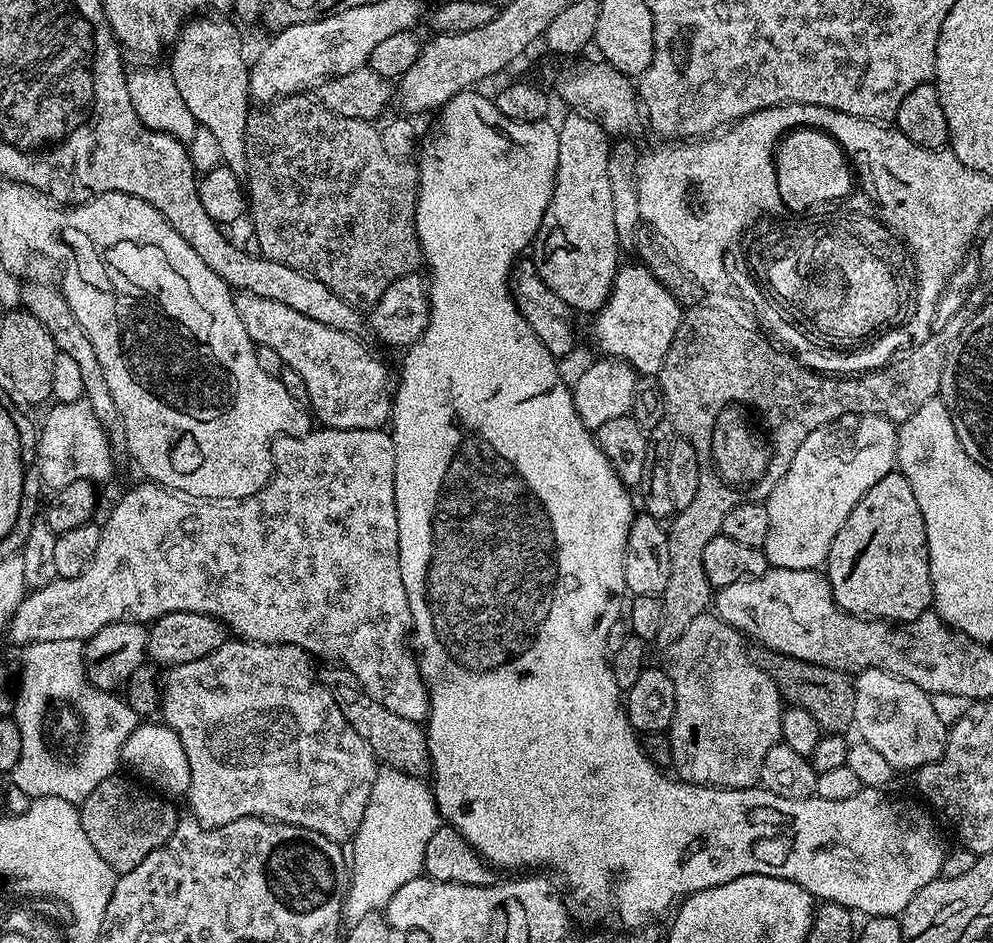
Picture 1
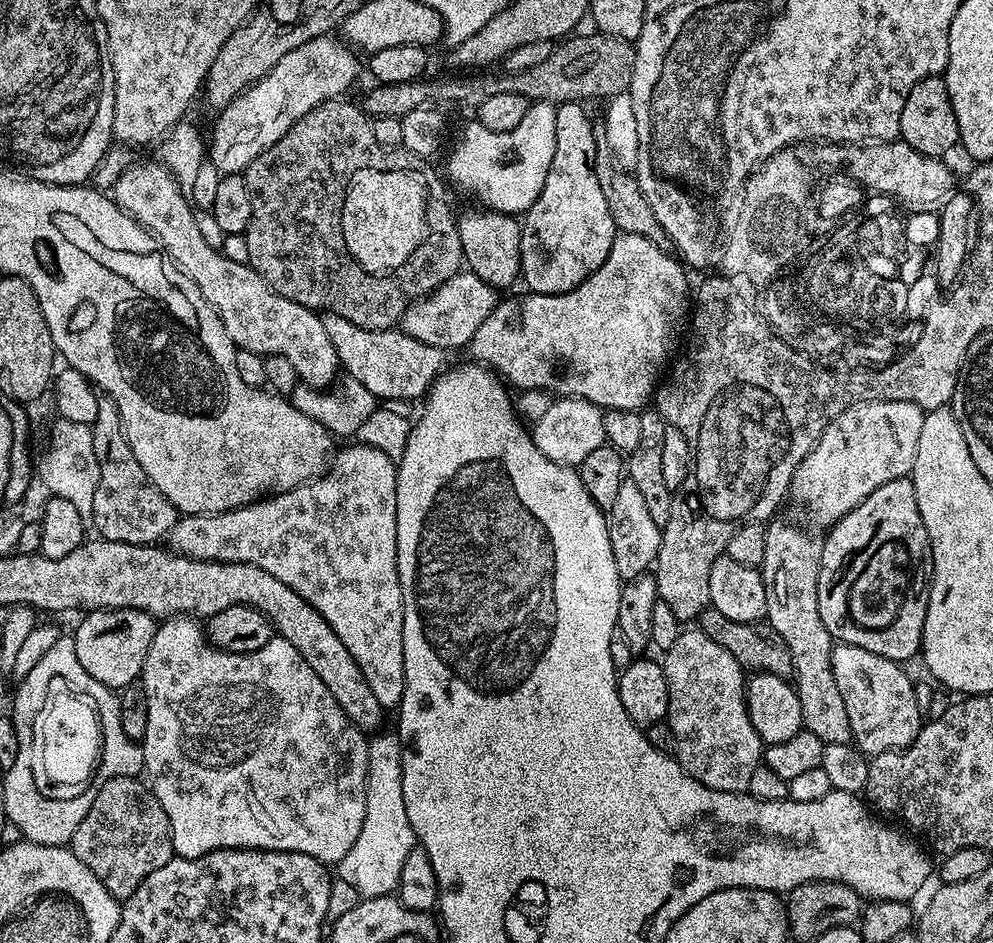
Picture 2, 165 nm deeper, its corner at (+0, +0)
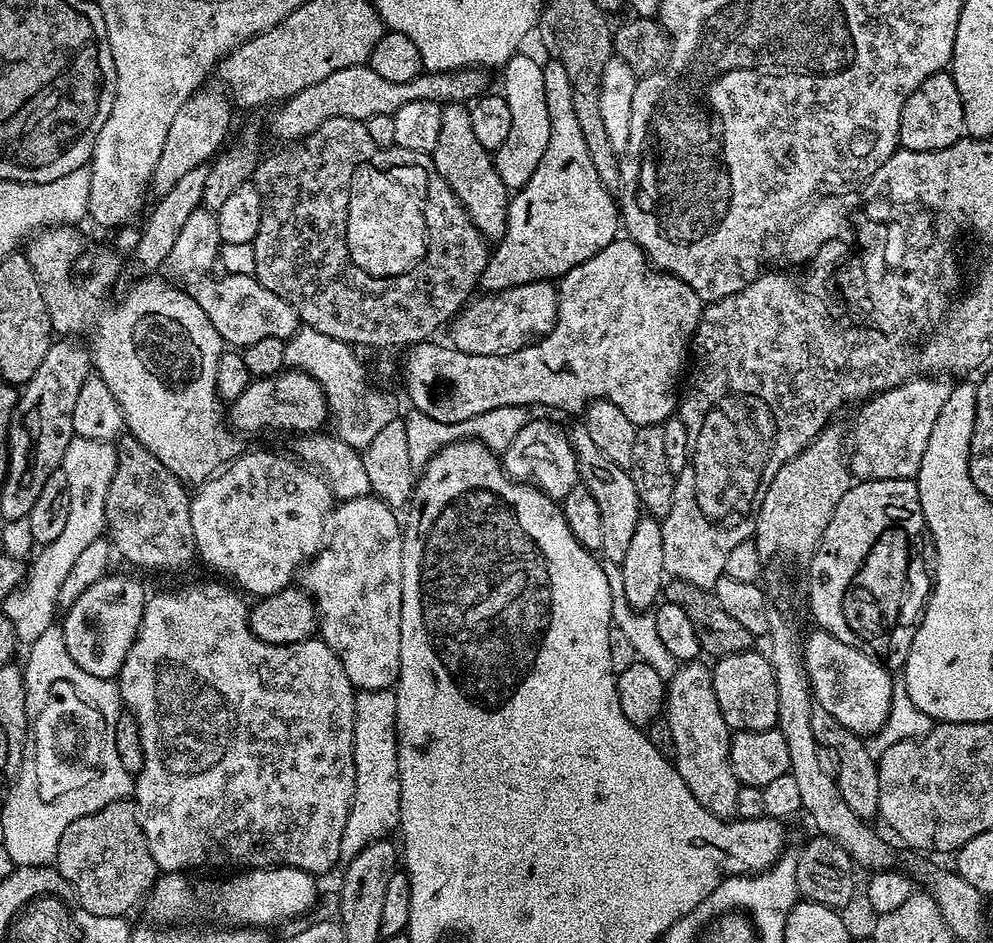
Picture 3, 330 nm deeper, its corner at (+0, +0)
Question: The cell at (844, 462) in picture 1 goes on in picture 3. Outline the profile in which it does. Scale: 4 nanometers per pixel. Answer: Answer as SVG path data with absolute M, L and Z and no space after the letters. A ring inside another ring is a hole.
M917 378L908 380L904 384L891 388L889 392L879 393L859 405L860 413L856 416L856 449L850 452L850 467L852 475L857 481L861 480L910 480L916 475L916 471L922 466L922 454L926 454L926 442L930 442L930 430L934 430L934 422L938 419L938 413L942 410L942 405L946 403L946 398L950 398L952 384L944 381L944 378Z

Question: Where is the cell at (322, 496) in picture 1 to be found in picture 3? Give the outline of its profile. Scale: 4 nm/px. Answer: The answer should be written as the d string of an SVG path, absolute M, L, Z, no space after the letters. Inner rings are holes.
M369 494L362 498L341 500L334 508L334 524L336 529L331 529L326 543L318 555L312 557L299 573L298 580L305 592L316 603L318 617L318 636L324 643L334 650L334 654L342 662L342 670L346 670L346 678L350 678L352 687L362 692L383 692L391 689L400 676L400 655L402 654L402 554L404 553L404 533L402 524L396 521L397 513L385 501L376 495Z

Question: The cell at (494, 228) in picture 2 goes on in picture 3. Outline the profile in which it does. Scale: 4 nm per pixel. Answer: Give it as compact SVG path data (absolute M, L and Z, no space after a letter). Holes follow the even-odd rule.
M463 103L443 105L438 146L430 155L438 174L446 178L450 190L454 190L458 202L462 202L476 229L489 241L499 242L508 225L510 190L506 182L502 182L502 174L498 174L493 153L478 142L470 122L470 111Z

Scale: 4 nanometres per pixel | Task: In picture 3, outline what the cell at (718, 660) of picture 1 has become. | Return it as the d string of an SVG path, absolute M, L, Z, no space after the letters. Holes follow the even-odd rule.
M681 663L666 684L666 719L670 734L674 734L674 763L678 774L682 774L682 782L690 786L690 794L694 794L694 798L698 798L698 802L702 802L702 806L719 820L731 820L736 816L738 790L742 787L730 762L733 733L726 726L726 718L722 718L722 710L718 710L711 667L700 663Z

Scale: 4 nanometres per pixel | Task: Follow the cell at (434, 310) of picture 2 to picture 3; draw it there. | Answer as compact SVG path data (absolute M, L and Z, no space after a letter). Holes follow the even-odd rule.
M535 280L517 288L477 295L469 299L451 321L451 347L466 354L483 356L505 356L523 348L545 336L556 325L559 297L557 285L546 280Z

